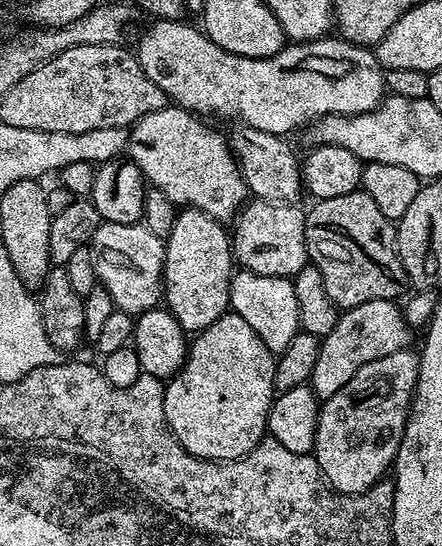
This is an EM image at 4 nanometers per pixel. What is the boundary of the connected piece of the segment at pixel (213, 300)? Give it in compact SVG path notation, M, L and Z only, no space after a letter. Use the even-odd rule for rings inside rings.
M195 209L177 214L164 244L162 299L166 309L188 333L205 331L229 310L230 285L234 274L234 243L219 219Z

